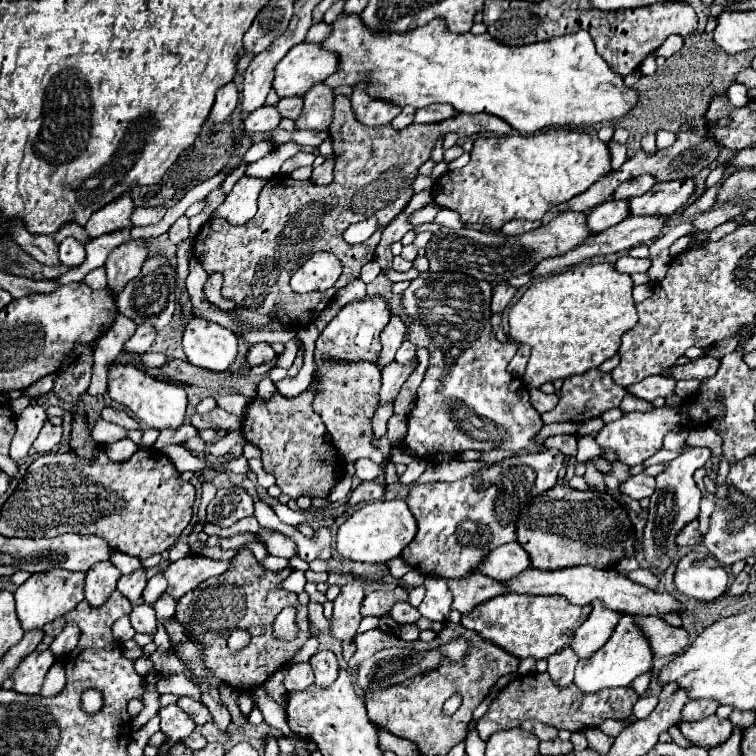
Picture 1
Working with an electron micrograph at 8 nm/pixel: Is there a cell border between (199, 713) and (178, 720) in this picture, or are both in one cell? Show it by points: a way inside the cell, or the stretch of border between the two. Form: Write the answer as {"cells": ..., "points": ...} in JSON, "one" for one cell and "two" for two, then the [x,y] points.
{"cells":"two","points":[[177,704],[178,707],[180,707],[180,709],[183,709],[192,718],[192,721],[194,721],[194,723],[197,725]]}

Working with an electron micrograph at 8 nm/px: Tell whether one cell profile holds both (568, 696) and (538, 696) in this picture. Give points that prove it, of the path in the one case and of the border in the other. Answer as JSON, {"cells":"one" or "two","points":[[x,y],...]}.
{"cells":"one","points":[[550,696]]}

